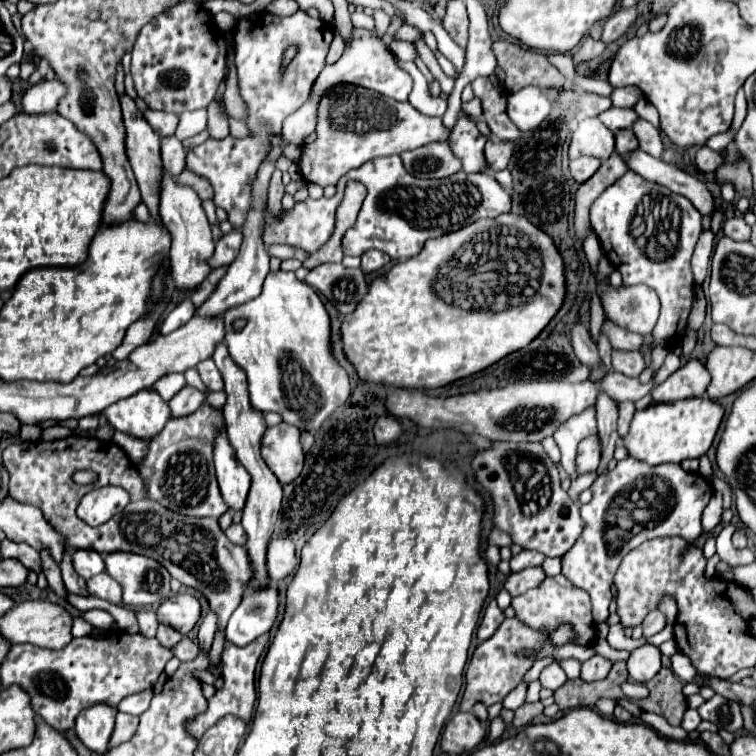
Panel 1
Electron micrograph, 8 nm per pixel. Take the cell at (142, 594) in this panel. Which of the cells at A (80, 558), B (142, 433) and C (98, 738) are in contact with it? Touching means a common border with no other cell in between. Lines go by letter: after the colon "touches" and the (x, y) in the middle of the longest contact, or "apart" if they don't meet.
A: touches (105, 563)
B: apart
C: apart

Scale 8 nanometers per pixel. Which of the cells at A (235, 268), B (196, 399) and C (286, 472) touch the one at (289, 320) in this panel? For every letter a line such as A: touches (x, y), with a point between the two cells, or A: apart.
A: touches (250, 299)
B: apart
C: touches (292, 425)

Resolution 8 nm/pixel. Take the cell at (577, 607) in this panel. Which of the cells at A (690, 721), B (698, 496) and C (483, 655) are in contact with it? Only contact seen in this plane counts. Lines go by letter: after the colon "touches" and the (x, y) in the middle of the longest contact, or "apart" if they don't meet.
A: apart
B: touches (585, 591)
C: touches (531, 627)

